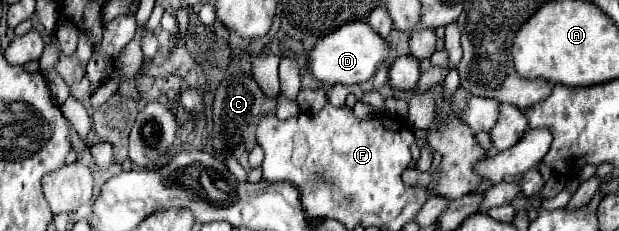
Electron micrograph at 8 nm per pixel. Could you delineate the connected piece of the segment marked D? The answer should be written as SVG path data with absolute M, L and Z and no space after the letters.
M353 21L317 39L313 49L309 51L309 73L325 87L357 85L369 81L375 75L379 65L385 61L387 53L389 53L387 43L369 27L369 23Z

